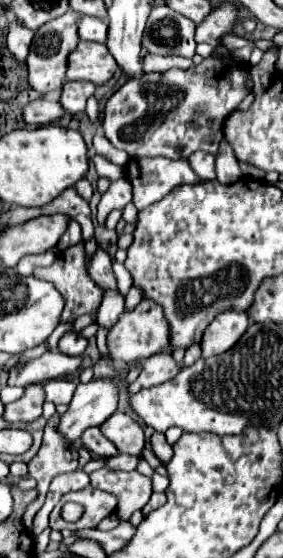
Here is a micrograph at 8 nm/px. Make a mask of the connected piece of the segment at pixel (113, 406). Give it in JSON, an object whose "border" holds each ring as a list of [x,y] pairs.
{"border":[[[99,378],[79,384],[69,410],[61,416],[59,430],[71,440],[77,440],[85,428],[101,426],[117,412],[119,386],[115,378]]]}

